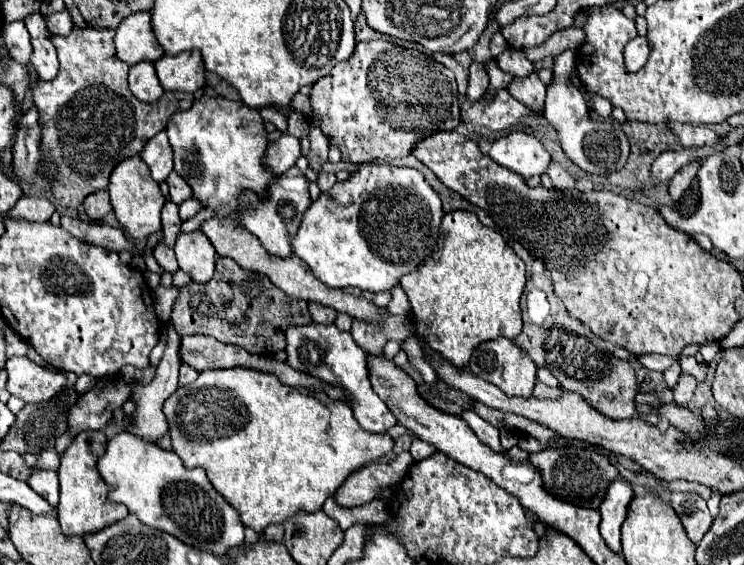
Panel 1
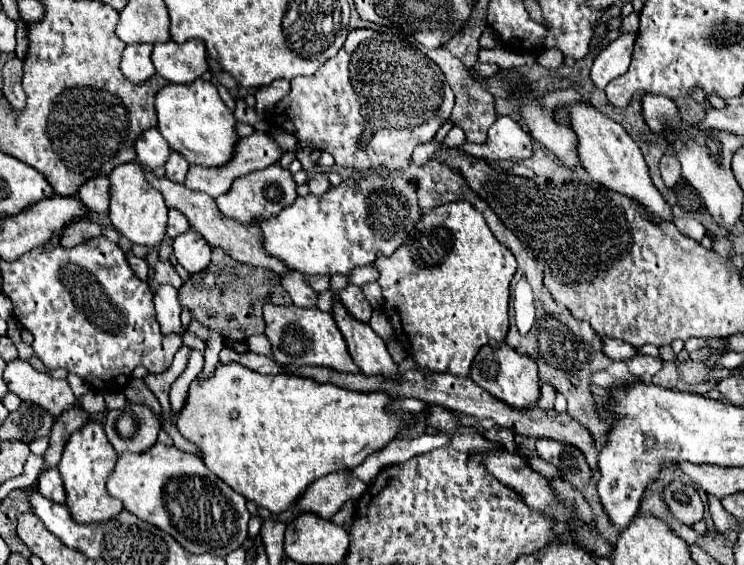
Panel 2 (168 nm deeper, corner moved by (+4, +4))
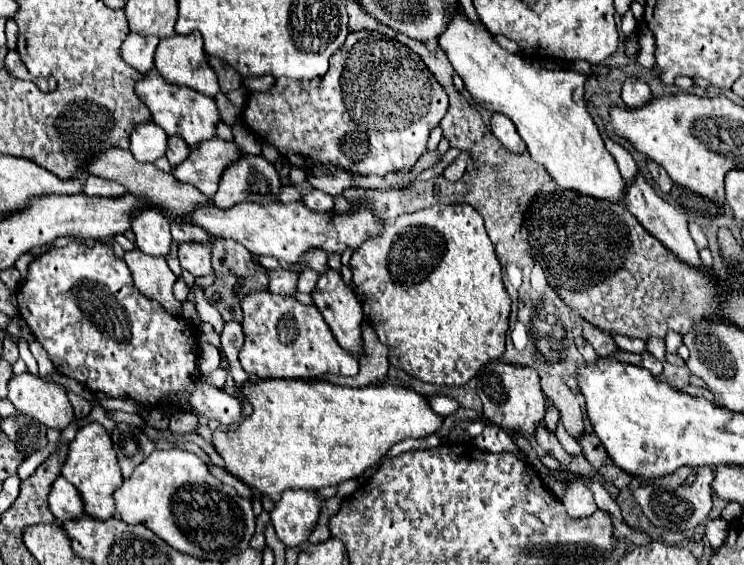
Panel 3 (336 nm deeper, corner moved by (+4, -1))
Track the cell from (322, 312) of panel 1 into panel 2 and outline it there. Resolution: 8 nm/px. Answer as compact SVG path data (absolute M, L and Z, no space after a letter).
M290 270L282 276L282 286L288 292L288 296L292 298L292 302L300 308L312 308L316 306L316 294L314 290L308 286L304 274Z

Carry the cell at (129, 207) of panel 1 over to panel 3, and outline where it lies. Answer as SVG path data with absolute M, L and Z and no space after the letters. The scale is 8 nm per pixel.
M136 211L136 215L132 215L132 231L142 253L166 255L170 251L170 221L160 211Z

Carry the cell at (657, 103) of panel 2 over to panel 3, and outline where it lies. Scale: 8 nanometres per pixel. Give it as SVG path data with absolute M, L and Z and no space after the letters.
M626 79L622 85L622 101L626 103L626 107L638 109L652 101L652 91L642 79Z

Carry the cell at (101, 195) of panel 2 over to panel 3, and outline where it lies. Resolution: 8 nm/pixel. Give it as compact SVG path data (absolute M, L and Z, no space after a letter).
M88 175L86 183L84 183L84 195L92 195L92 197L120 197L126 193L126 189L114 181L106 181L106 179L100 179L96 175Z

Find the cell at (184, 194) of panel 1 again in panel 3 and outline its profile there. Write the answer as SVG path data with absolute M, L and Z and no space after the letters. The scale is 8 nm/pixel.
M170 137L170 139L168 139L166 157L168 157L168 161L170 161L172 169L174 169L174 167L178 167L178 165L188 157L188 153L190 153L190 149L186 147L186 143L184 143L182 139L178 139L178 137Z

